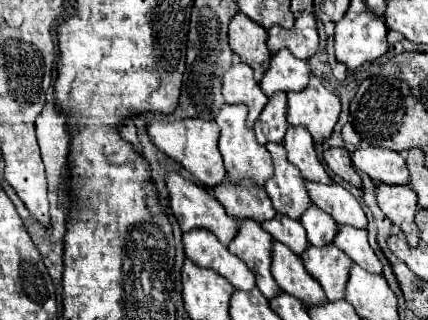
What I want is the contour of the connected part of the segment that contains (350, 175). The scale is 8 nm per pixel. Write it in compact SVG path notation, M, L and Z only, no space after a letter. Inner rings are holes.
M341 148L325 150L325 164L327 164L329 170L333 170L339 178L343 178L345 182L353 184L355 188L361 188L363 186L357 170L351 164L351 156L349 156L347 150L341 150Z

